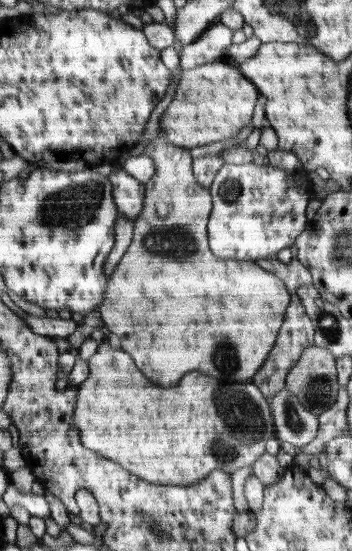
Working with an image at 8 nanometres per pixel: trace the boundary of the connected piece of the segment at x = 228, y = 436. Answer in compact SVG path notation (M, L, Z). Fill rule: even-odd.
M103 343L99 345L98 350L88 360L89 374L87 379L78 385L77 389L77 406L75 413L75 422L77 429L80 430L80 439L87 448L111 458L111 460L119 462L126 470L136 475L136 478L152 482L157 485L175 485L188 486L197 484L205 480L209 475L216 471L216 469L229 468L232 473L237 473L238 469L249 469L249 466L257 465L257 461L261 461L261 457L265 457L265 449L269 439L276 435L275 418L272 414L272 408L269 399L265 398L261 390L256 385L223 385L221 381L217 381L215 377L207 377L203 373L191 373L189 377L183 377L185 381L181 381L181 385L177 387L157 387L155 383L151 383L151 379L137 368L136 361L131 359L131 354L121 351L114 343Z

